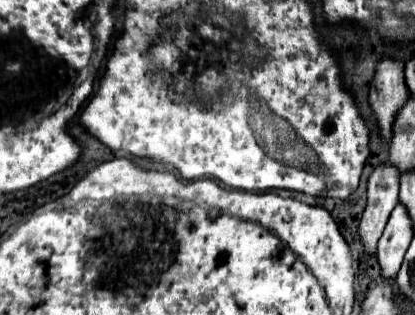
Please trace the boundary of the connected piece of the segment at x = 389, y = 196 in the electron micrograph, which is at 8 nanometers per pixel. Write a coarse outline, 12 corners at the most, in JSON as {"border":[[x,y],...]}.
{"border":[[381,163],[369,177],[359,235],[367,253],[399,203],[399,169]]}

